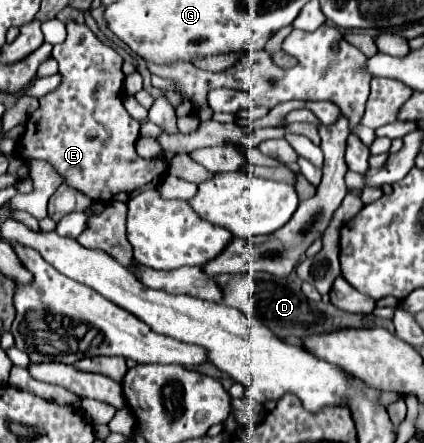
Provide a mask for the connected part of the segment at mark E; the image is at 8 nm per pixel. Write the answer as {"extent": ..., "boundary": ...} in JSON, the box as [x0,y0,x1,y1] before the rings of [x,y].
{"extent":[19,19,165,203],"boundary":[[[69,19],[69,21],[65,23],[65,27],[67,27],[67,39],[65,39],[63,43],[59,43],[59,45],[53,47],[53,57],[55,57],[57,63],[59,63],[59,73],[63,75],[63,83],[61,83],[55,91],[51,91],[51,93],[47,93],[45,97],[39,99],[39,109],[37,109],[37,111],[29,117],[29,121],[25,123],[25,133],[23,133],[21,141],[19,141],[19,145],[21,145],[21,149],[23,149],[23,153],[25,153],[27,157],[37,157],[37,159],[49,161],[49,163],[65,177],[65,183],[67,183],[69,187],[85,193],[89,199],[93,199],[93,201],[123,201],[123,203],[127,203],[129,199],[137,197],[141,191],[147,191],[147,189],[157,187],[159,181],[161,181],[161,177],[163,177],[163,173],[165,173],[165,167],[163,167],[161,163],[153,163],[153,159],[141,159],[141,157],[137,155],[137,151],[135,151],[135,137],[139,137],[139,123],[137,123],[137,121],[125,111],[125,107],[123,107],[123,99],[121,99],[123,79],[125,79],[125,75],[123,75],[123,71],[121,71],[123,59],[121,59],[111,47],[103,45],[103,43],[93,35],[93,31],[91,31],[87,25],[81,25],[81,23],[73,21],[73,19]]]}

